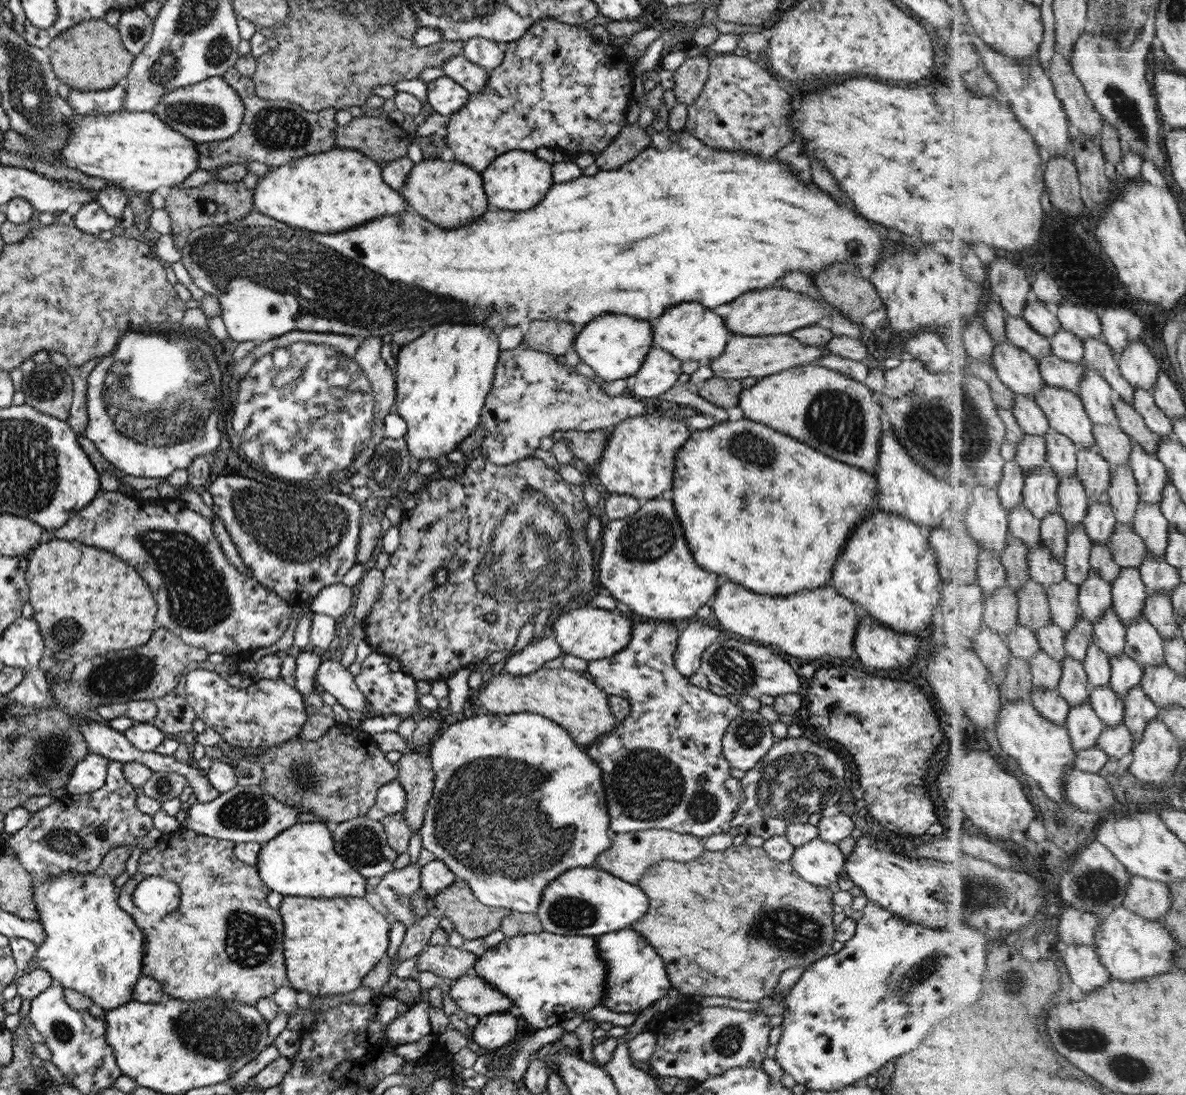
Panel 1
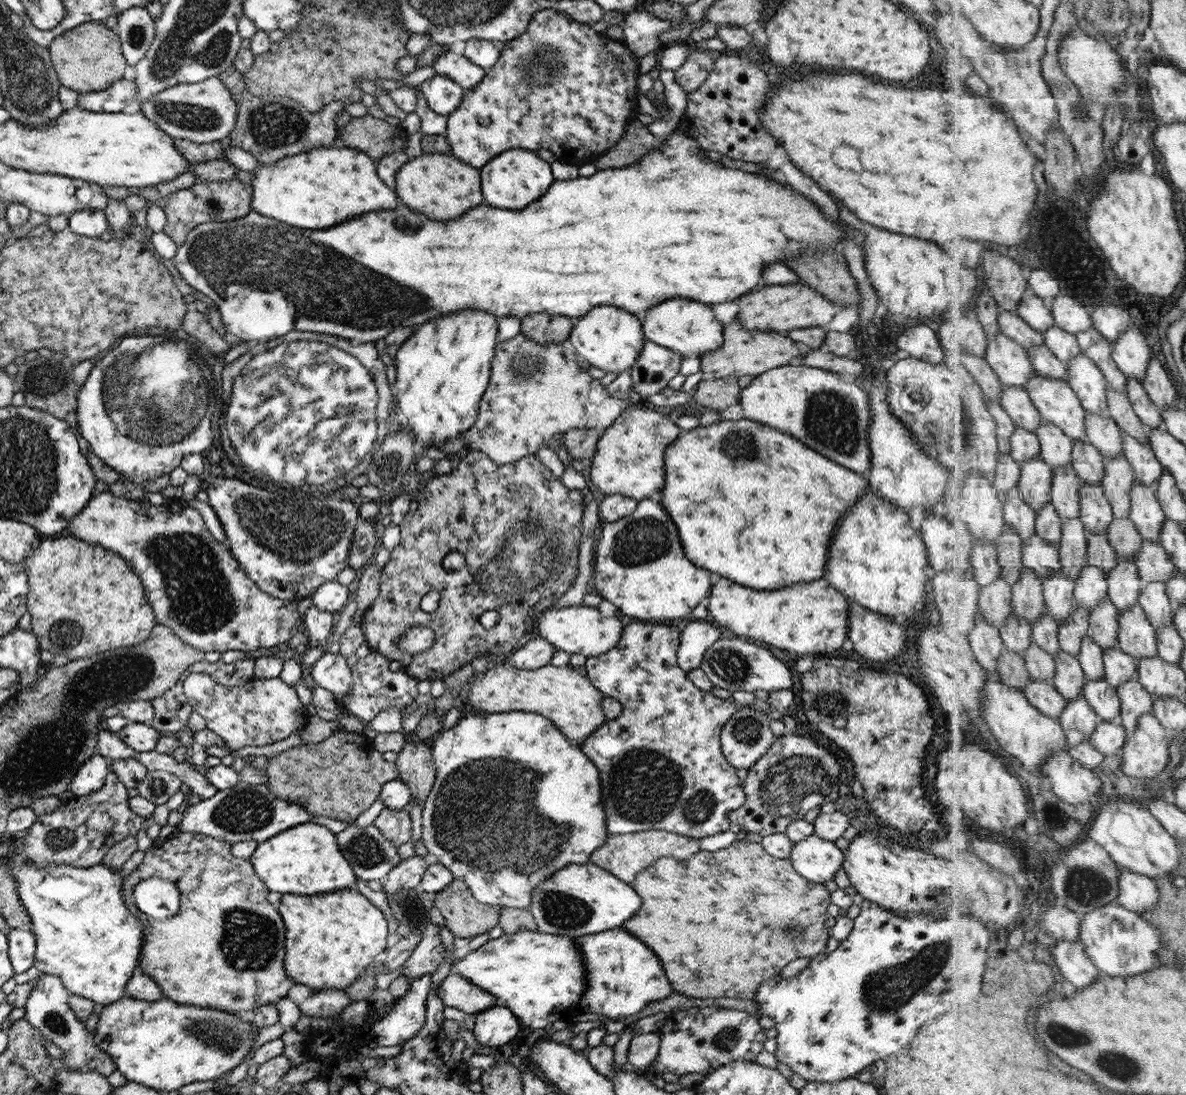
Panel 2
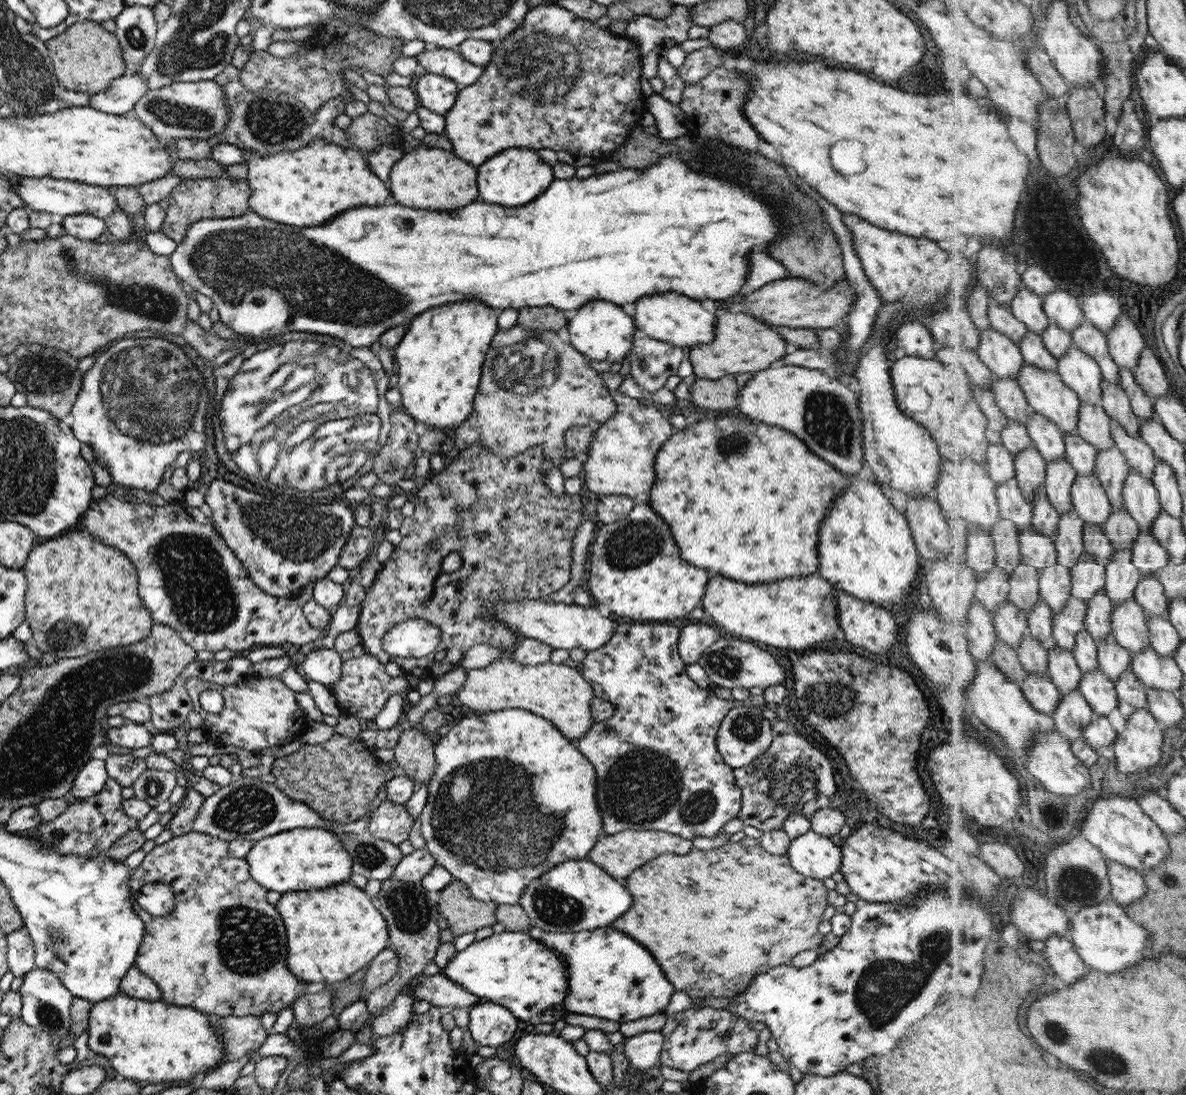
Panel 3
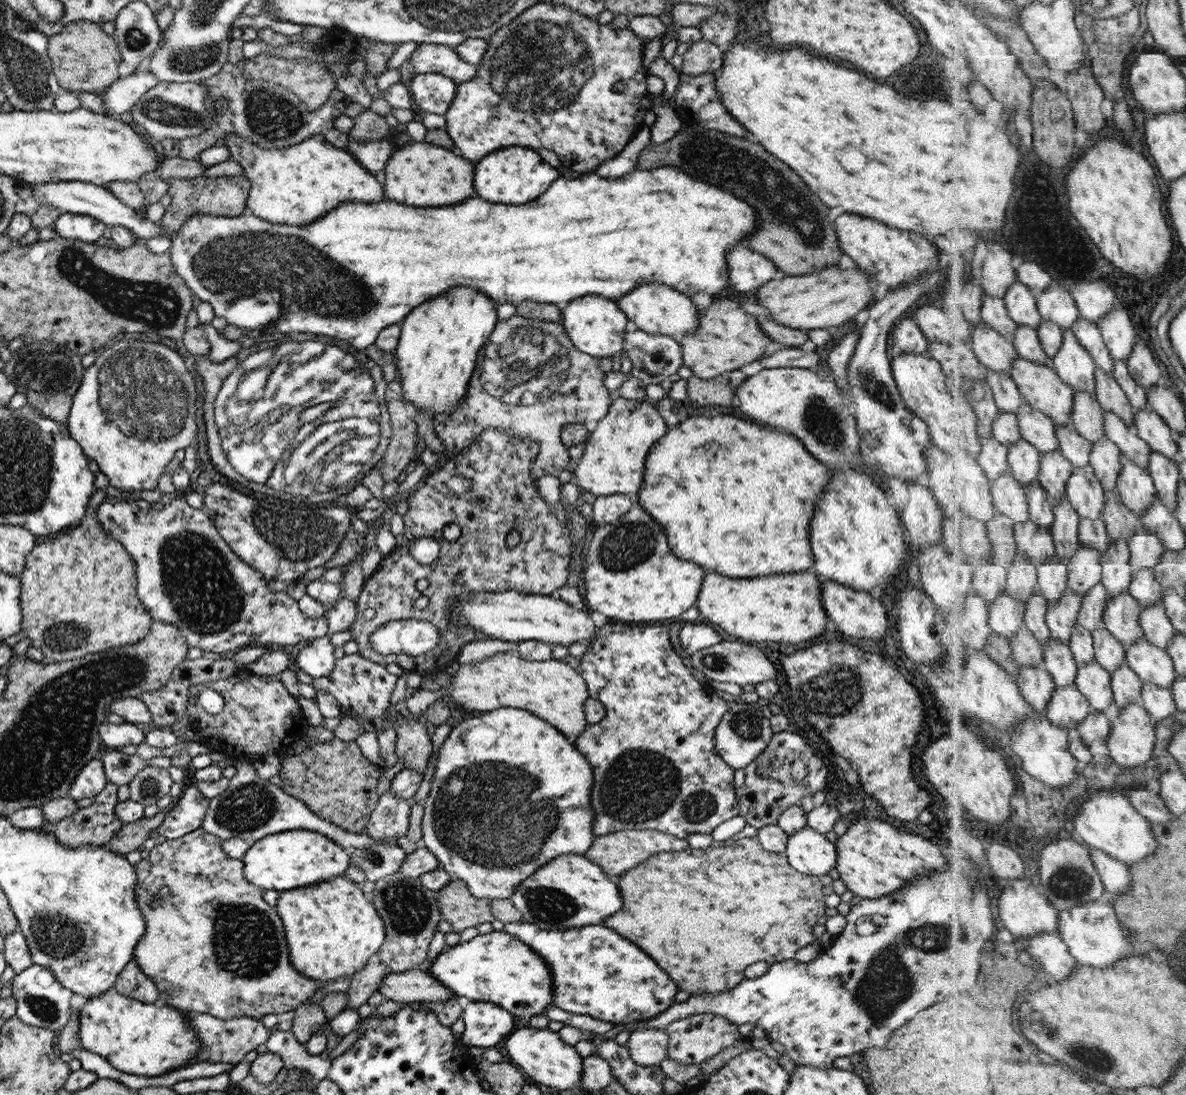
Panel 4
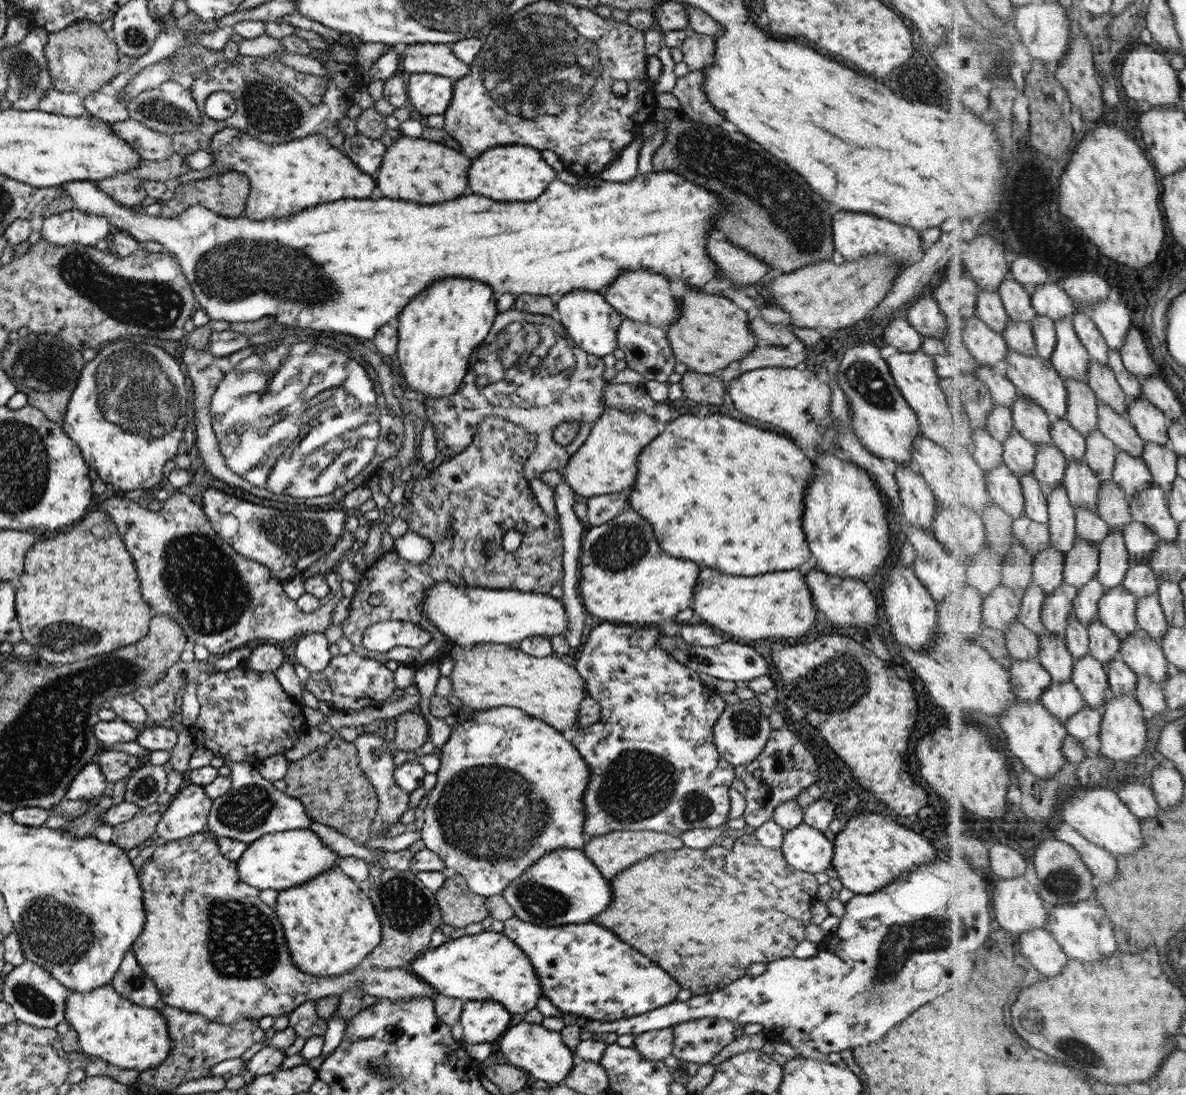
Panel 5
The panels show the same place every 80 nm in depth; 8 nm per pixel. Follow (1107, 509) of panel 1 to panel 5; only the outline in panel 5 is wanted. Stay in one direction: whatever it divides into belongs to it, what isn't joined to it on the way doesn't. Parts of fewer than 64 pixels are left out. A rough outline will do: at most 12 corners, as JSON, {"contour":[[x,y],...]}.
{"contour":[[1069,461],[1063,486],[1071,504],[1098,510],[1102,481]]}

